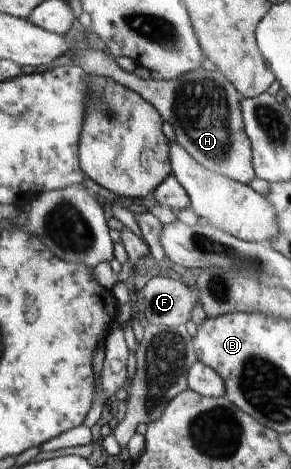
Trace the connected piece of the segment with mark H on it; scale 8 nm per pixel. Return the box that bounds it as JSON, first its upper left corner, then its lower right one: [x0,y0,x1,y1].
[78,48,254,185]

